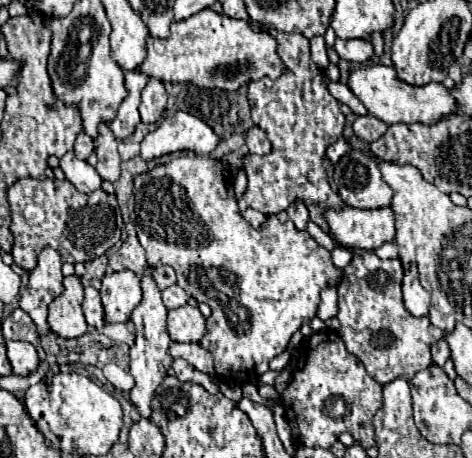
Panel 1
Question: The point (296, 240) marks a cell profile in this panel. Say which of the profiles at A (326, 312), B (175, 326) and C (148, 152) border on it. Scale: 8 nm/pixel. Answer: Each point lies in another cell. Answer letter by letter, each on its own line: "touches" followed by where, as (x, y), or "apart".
A: touches (320, 298)
B: touches (205, 330)
C: touches (196, 153)

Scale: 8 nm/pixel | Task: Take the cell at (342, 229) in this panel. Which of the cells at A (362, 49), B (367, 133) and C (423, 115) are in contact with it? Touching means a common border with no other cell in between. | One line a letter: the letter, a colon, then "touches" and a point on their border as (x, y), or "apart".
A: apart
B: apart
C: apart

